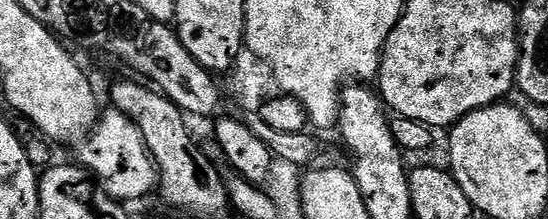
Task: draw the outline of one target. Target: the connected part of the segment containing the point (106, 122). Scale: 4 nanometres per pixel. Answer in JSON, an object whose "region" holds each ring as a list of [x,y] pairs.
{"region":[[[114,107],[108,108],[95,122],[95,128],[87,134],[78,146],[78,164],[94,175],[101,182],[103,190],[120,203],[135,201],[146,193],[156,192],[159,183],[159,170],[151,153],[147,149],[145,139],[126,115]]]}

